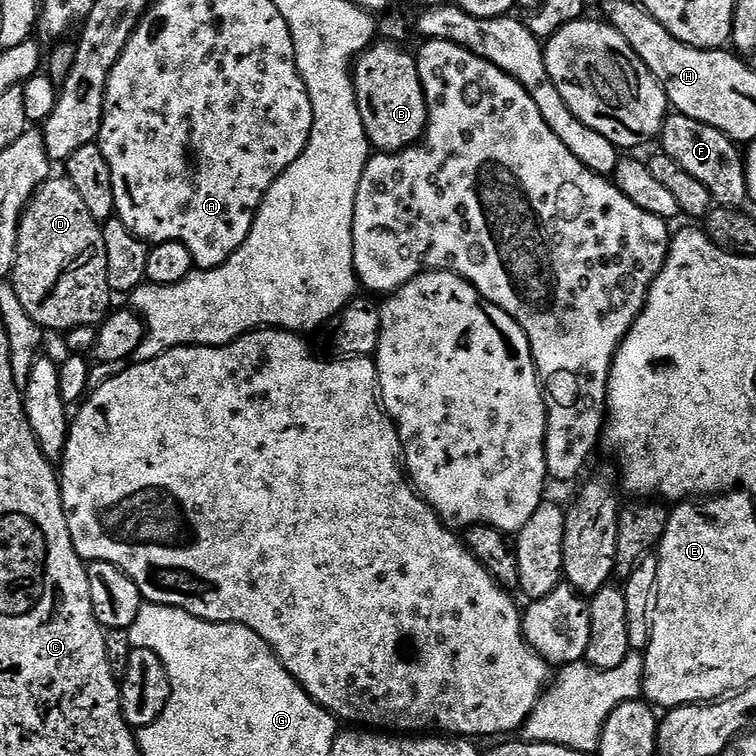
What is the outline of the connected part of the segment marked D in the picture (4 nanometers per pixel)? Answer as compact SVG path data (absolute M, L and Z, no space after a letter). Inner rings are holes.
M53 175L30 198L18 226L18 246L10 277L18 302L22 302L26 314L30 314L33 322L44 330L57 328L64 332L67 328L84 328L87 324L99 325L113 307L114 293L108 285L107 269L106 242L101 221L95 220L90 214L86 202L82 202L82 194L78 194L74 182L70 182L67 175Z

